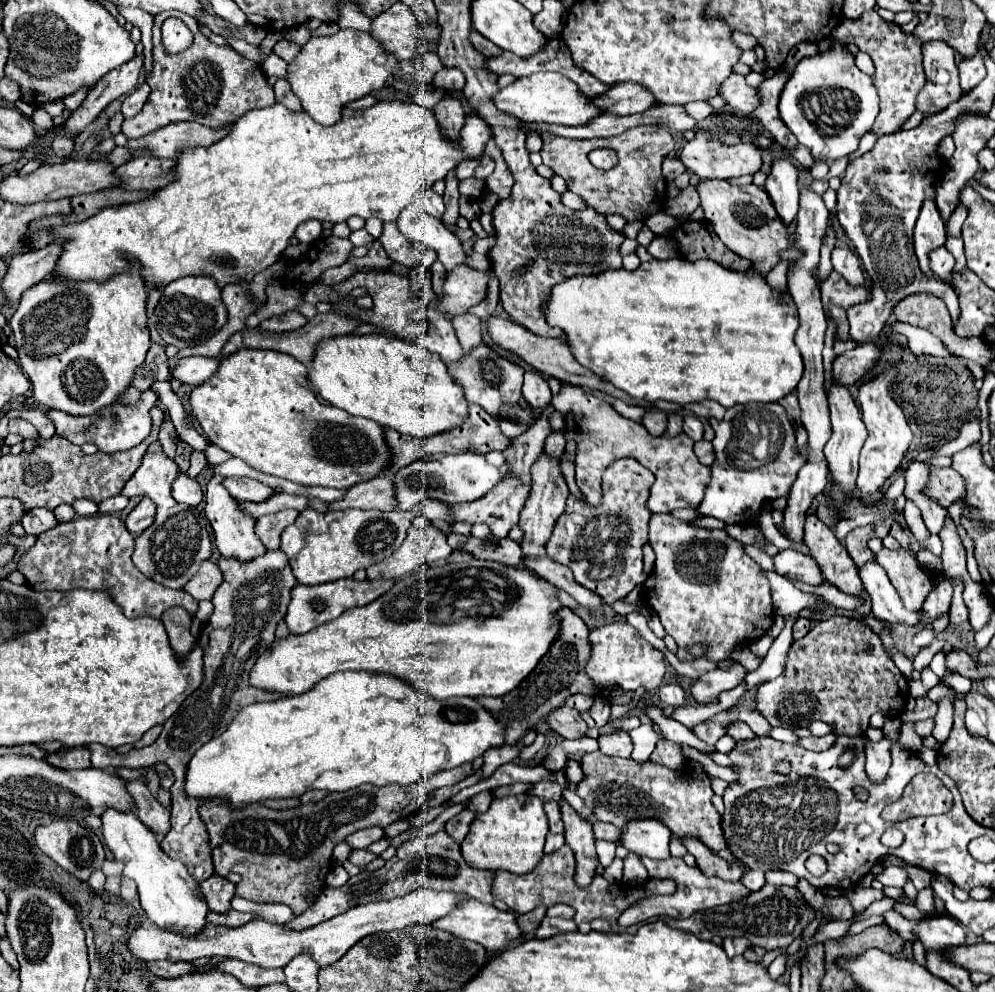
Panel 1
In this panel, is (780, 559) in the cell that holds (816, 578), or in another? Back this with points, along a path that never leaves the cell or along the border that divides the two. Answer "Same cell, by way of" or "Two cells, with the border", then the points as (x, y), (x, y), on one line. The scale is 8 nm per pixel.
Same cell, by way of (798, 569)

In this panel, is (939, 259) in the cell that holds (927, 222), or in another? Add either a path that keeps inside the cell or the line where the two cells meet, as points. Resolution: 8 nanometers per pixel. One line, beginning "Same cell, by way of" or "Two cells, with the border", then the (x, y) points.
Two cells, with the border (939, 279), (939, 276), (932, 270), (932, 268), (930, 268), (930, 254), (934, 250), (937, 250), (938, 248), (945, 247)

